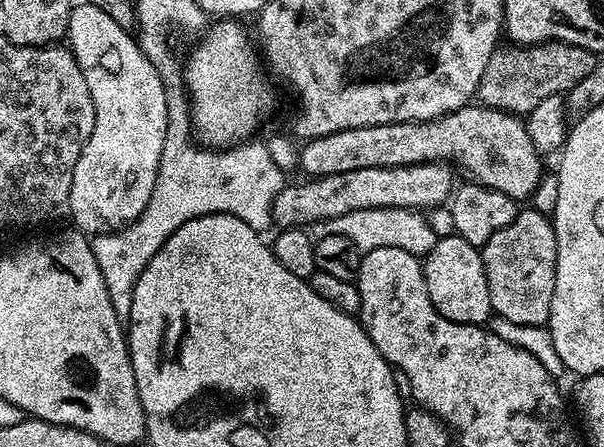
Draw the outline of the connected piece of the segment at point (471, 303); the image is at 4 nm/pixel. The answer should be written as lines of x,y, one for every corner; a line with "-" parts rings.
453,232
447,238
437,238
434,248
422,258
422,265
426,292
430,292
430,300
442,316
471,326
484,326
493,317
484,255
477,246

